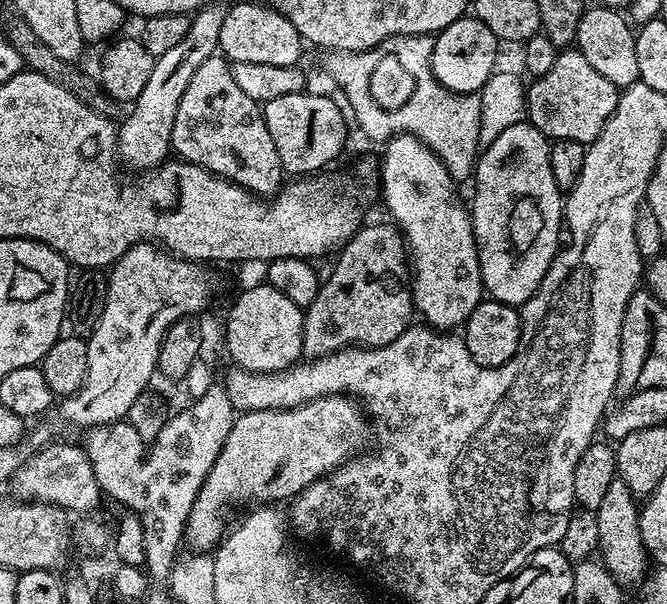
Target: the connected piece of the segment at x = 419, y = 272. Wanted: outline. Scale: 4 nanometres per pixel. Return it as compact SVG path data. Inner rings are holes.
M396 134L392 136L390 140L383 145L384 157L379 157L378 160L378 180L379 183L384 183L384 204L388 207L388 212L392 217L390 217L391 223L395 225L397 229L402 233L404 237L404 243L406 245L407 251L411 254L410 264L416 268L416 277L411 277L411 290L412 290L412 303L414 305L415 311L420 312L424 315L423 323L425 325L431 326L436 330L456 330L463 325L464 321L467 320L469 314L471 314L477 306L480 305L482 299L482 285L480 283L480 259L476 253L476 235L472 233L472 217L470 215L469 209L460 201L460 196L456 193L456 188L458 188L457 181L452 179L452 176L447 172L446 166L443 162L427 147L427 145L421 143L421 141L414 135L407 134Z

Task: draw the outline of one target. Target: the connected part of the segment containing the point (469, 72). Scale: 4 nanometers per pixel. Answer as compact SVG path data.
M465 14L456 19L450 26L437 33L434 38L433 54L431 56L432 72L447 90L457 92L457 94L477 93L480 88L487 82L489 77L495 71L496 50L500 47L500 42L493 34L492 30L472 14Z

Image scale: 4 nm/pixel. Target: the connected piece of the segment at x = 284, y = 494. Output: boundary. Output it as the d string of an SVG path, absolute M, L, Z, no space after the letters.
M342 395L306 400L297 408L275 408L239 413L232 421L230 434L226 434L226 442L202 490L196 495L196 501L190 510L190 518L184 525L183 539L192 547L189 549L200 554L208 554L219 545L226 532L224 511L227 510L228 503L272 506L277 503L275 500L288 502L303 488L310 486L315 480L321 480L322 477L340 467L353 455L352 443L356 440L356 408L358 412L355 399Z

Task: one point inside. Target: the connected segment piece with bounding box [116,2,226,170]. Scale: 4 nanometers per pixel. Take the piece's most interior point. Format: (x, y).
(144, 141)

